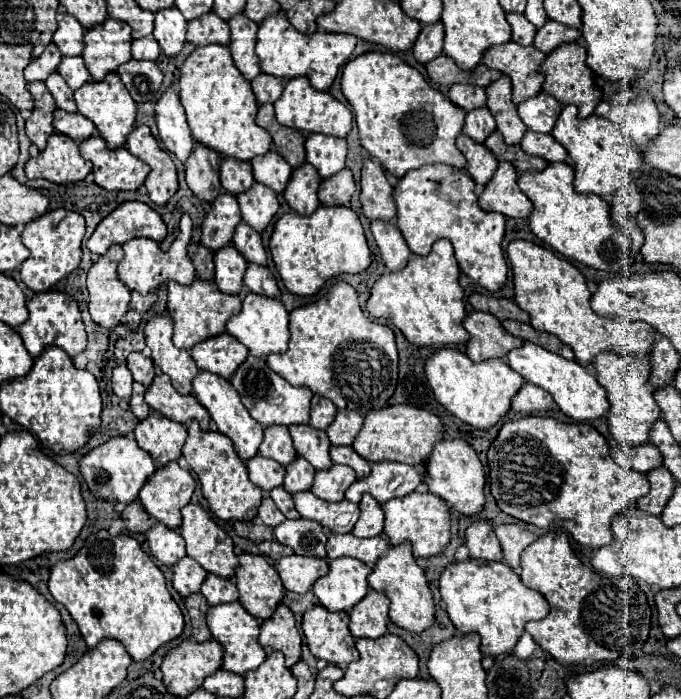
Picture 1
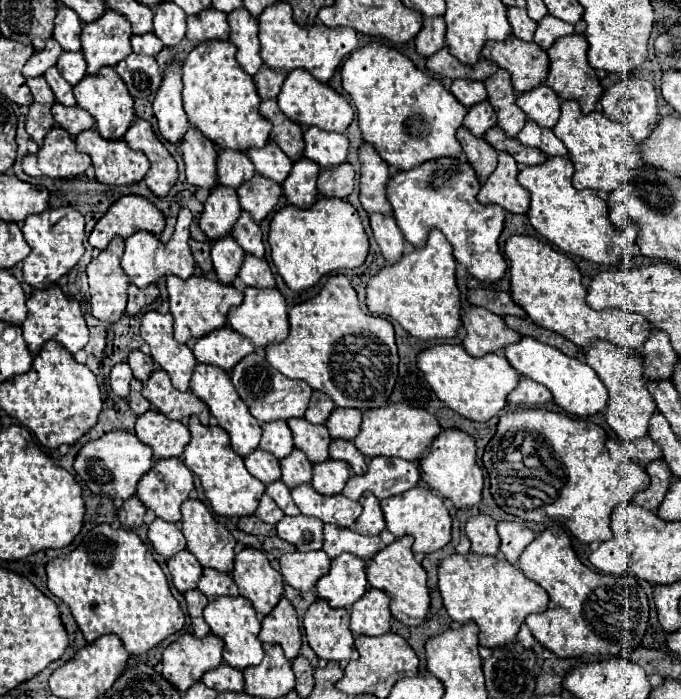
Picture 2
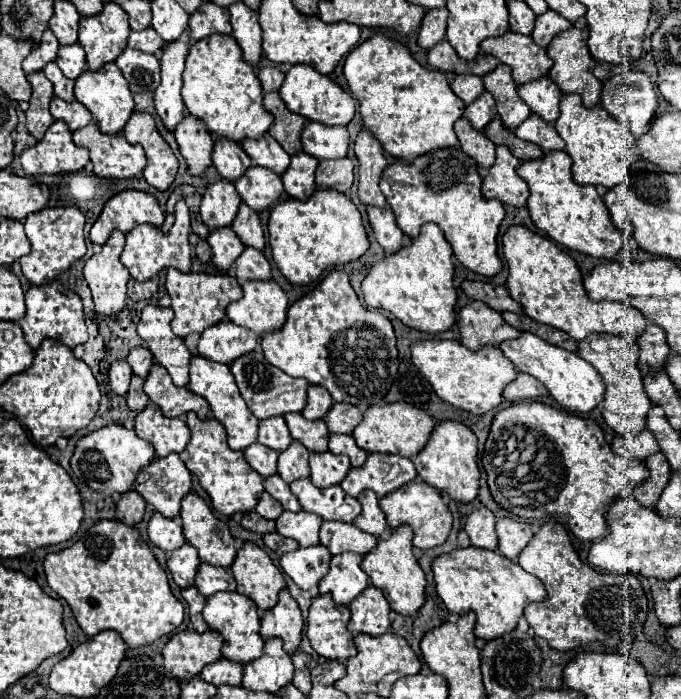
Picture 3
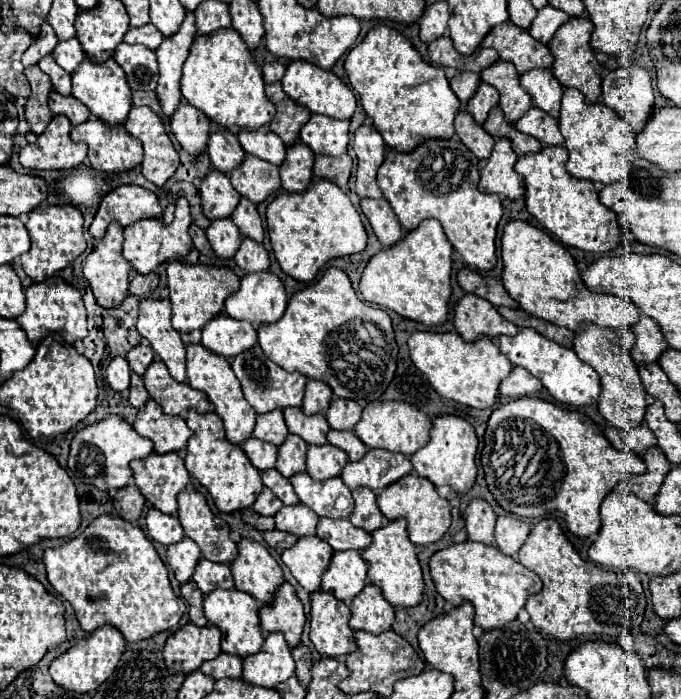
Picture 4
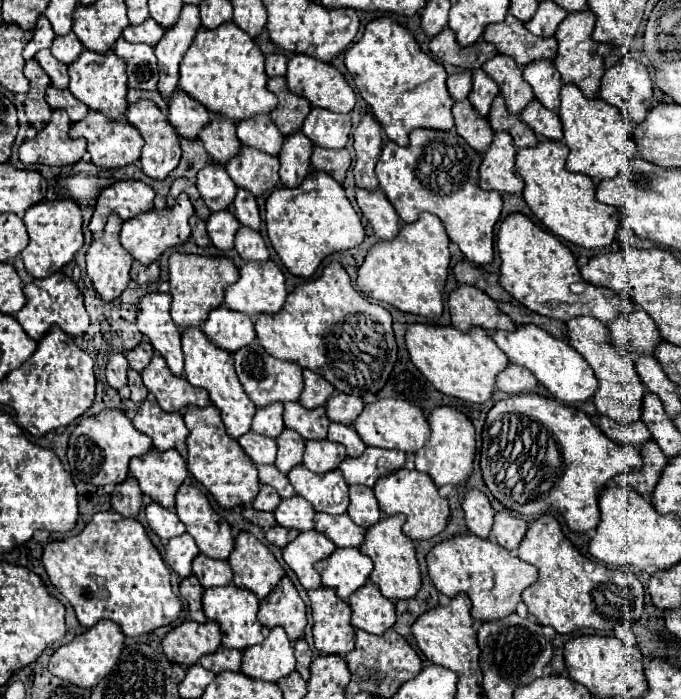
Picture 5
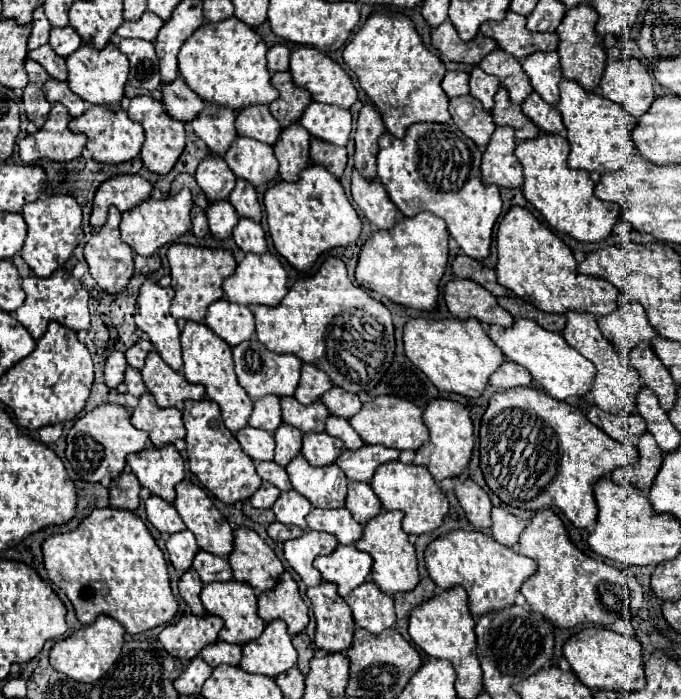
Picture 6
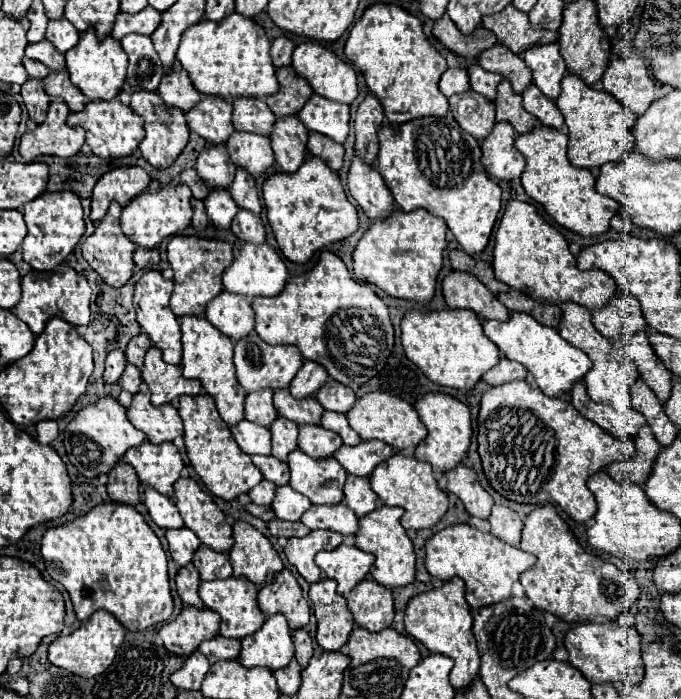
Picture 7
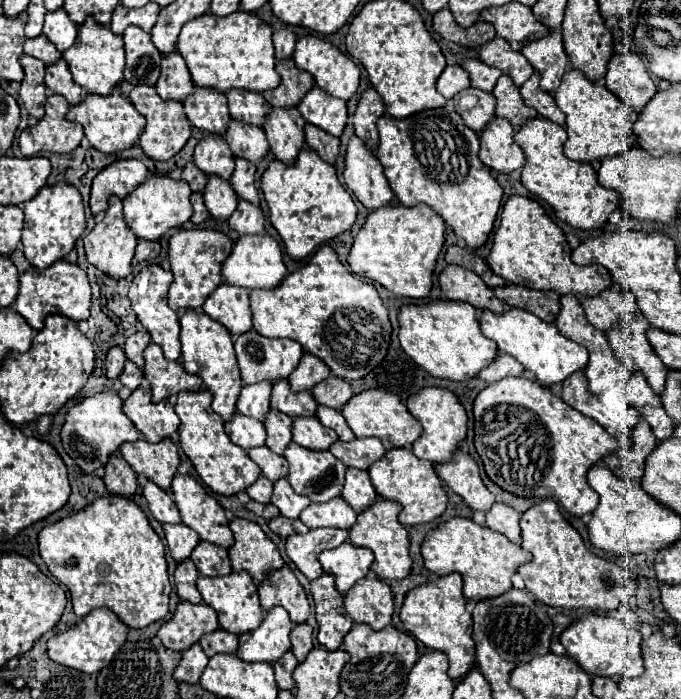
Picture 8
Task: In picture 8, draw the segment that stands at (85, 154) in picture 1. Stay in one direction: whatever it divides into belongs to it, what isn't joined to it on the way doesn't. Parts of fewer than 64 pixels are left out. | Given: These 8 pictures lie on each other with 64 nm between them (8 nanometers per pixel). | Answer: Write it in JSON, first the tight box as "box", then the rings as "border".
{"box":[66,88,146,154],"border":[[[116,88],[110,96],[88,94],[78,106],[70,106],[66,118],[82,124],[90,146],[100,150],[102,154],[116,154],[126,148],[132,148],[138,142],[140,132],[144,132],[144,124],[146,124],[144,116],[136,112],[136,108],[132,108],[132,102],[120,94],[120,88]]]}

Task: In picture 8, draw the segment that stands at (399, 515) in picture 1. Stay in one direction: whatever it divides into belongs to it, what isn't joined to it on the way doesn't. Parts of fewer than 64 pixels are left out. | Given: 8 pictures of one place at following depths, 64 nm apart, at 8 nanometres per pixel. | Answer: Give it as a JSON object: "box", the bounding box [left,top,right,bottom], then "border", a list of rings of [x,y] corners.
{"box":[368,448,448,526],"border":[[[392,448],[386,452],[384,458],[372,464],[368,470],[370,480],[374,484],[374,490],[386,498],[402,504],[402,512],[398,516],[402,526],[416,526],[416,524],[428,524],[434,518],[442,516],[448,504],[448,496],[440,484],[440,478],[434,472],[434,464],[420,460],[414,456],[414,452],[406,448]]]}

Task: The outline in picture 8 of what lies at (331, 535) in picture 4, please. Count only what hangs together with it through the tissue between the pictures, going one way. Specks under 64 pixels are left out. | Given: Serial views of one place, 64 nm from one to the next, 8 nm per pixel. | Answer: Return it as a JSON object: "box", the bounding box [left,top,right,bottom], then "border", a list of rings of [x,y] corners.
{"box":[300,498,356,530],"border":[[[336,498],[330,500],[326,504],[310,504],[302,514],[300,520],[308,526],[308,528],[342,528],[342,530],[350,530],[356,522],[356,512],[348,506],[348,502],[344,498]]]}

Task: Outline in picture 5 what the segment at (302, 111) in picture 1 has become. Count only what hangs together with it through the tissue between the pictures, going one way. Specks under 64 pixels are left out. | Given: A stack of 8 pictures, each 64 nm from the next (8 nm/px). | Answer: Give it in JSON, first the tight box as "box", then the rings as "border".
{"box":[286,54,356,114],"border":[[[294,54],[290,60],[288,60],[288,72],[286,72],[286,84],[288,84],[288,90],[292,94],[298,94],[298,96],[304,96],[310,106],[316,106],[316,108],[326,108],[326,110],[332,110],[332,112],[340,112],[340,114],[348,114],[354,110],[354,104],[356,104],[356,96],[354,96],[354,90],[348,86],[348,82],[344,80],[344,76],[332,66],[332,64],[324,64],[312,56],[306,56],[306,54]]]}

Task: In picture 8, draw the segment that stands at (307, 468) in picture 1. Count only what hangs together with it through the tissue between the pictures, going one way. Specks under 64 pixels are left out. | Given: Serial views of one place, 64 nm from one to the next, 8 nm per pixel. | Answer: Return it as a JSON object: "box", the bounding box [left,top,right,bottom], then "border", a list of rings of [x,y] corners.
{"box":[264,410,292,456],"border":[[[270,410],[268,420],[264,424],[266,424],[266,432],[268,432],[266,446],[272,452],[282,456],[284,448],[288,448],[288,444],[292,442],[292,418],[284,416],[282,412]]]}

